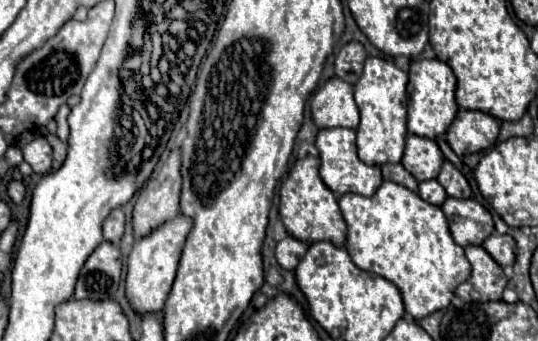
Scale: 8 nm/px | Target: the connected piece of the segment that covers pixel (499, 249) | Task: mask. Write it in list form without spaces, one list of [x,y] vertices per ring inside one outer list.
[[[492,234],[488,240],[484,240],[482,248],[500,264],[508,266],[514,264],[514,238],[508,234]]]

